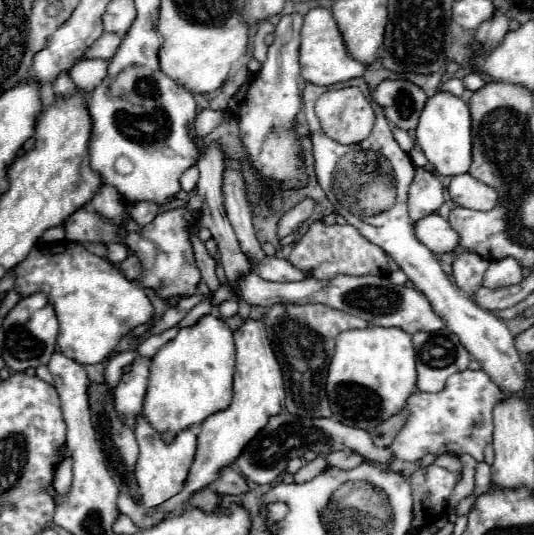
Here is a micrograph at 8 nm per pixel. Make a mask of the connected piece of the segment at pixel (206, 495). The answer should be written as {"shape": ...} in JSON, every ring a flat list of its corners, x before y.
{"shape":[[207,487,207,489,195,493,193,499,189,501,189,505,185,505,185,509,189,509,189,507,201,507,203,511,215,511,215,509,219,507,219,499,221,499,219,493,211,491,211,489]]}

